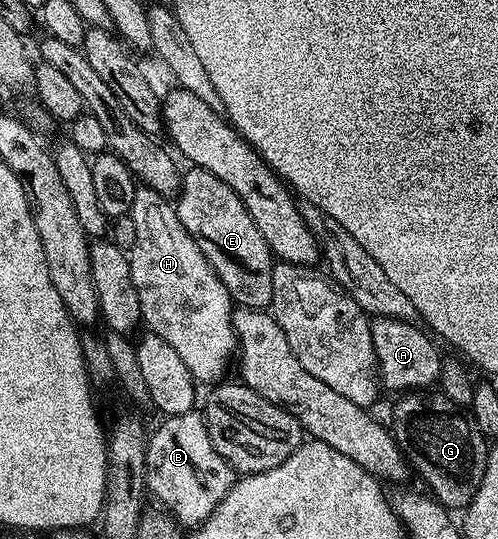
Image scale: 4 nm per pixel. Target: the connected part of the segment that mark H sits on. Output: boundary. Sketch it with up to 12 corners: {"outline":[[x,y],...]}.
{"outline":[[135,186],[142,323],[221,384],[236,304],[175,204]]}

